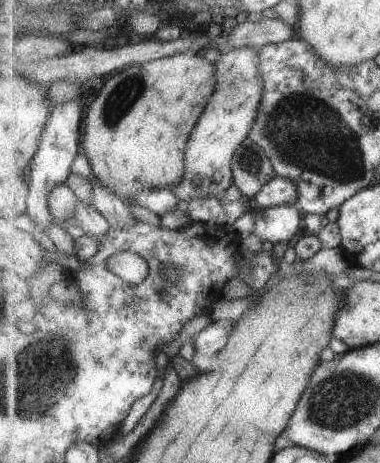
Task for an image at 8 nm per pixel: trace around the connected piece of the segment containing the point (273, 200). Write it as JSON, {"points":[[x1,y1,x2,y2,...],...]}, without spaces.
{"points":[[276,175,251,203,255,208,279,207,296,203,300,195,301,190,291,178]]}

